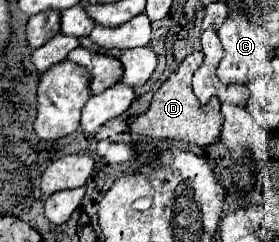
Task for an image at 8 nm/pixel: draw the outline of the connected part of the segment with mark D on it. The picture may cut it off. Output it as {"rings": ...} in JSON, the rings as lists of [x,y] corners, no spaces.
{"rings":[[[201,52],[189,54],[179,64],[179,70],[173,76],[169,76],[167,82],[153,94],[153,102],[151,102],[149,110],[143,116],[139,116],[131,126],[133,144],[139,144],[139,142],[135,142],[137,138],[153,138],[153,140],[181,140],[181,142],[205,148],[219,140],[219,126],[223,122],[223,116],[207,114],[191,90],[191,78],[193,78],[195,70],[201,66],[201,62],[203,62]]]}

